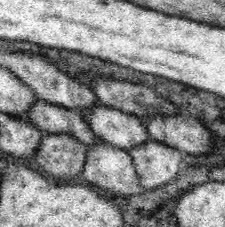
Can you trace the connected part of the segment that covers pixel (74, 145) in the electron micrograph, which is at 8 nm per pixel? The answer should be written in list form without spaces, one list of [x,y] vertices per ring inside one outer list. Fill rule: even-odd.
[[[44,132],[35,149],[35,160],[48,174],[68,181],[82,172],[86,146],[71,134]]]

